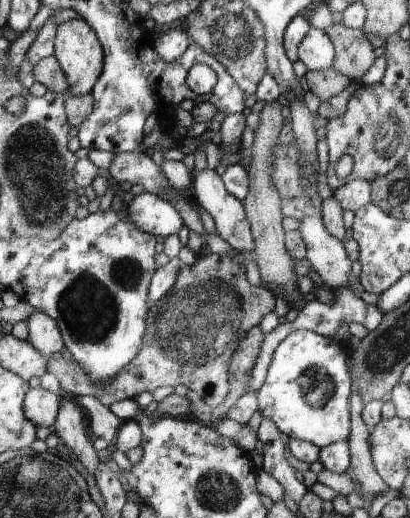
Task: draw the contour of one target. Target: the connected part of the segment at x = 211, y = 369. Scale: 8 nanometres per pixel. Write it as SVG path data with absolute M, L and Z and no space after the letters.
M211 253L198 258L192 267L183 264L170 293L147 314L147 336L139 356L107 385L92 383L76 359L48 361L48 372L58 378L62 394L96 397L110 408L114 402L135 399L143 392L152 394L158 387L184 385L212 408L223 403L229 392L230 361L238 343L268 311L275 311L277 300L270 290L248 283L244 265L236 262L238 254Z

